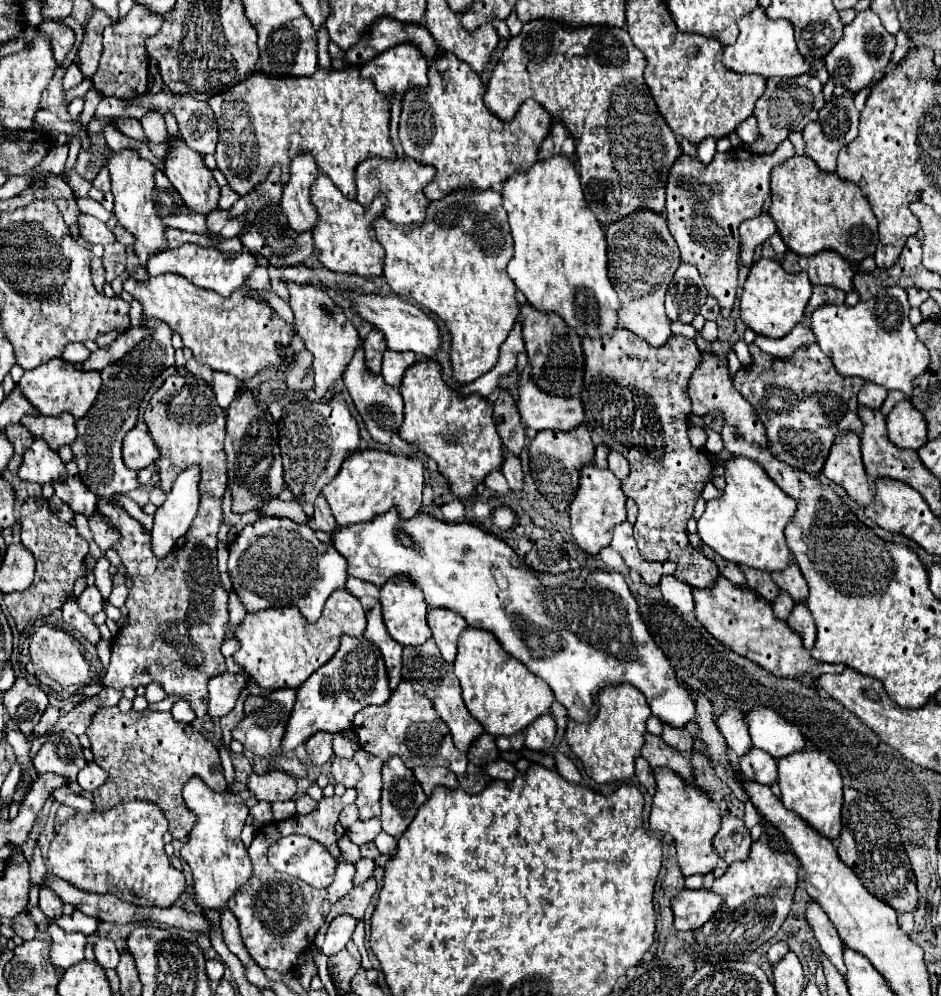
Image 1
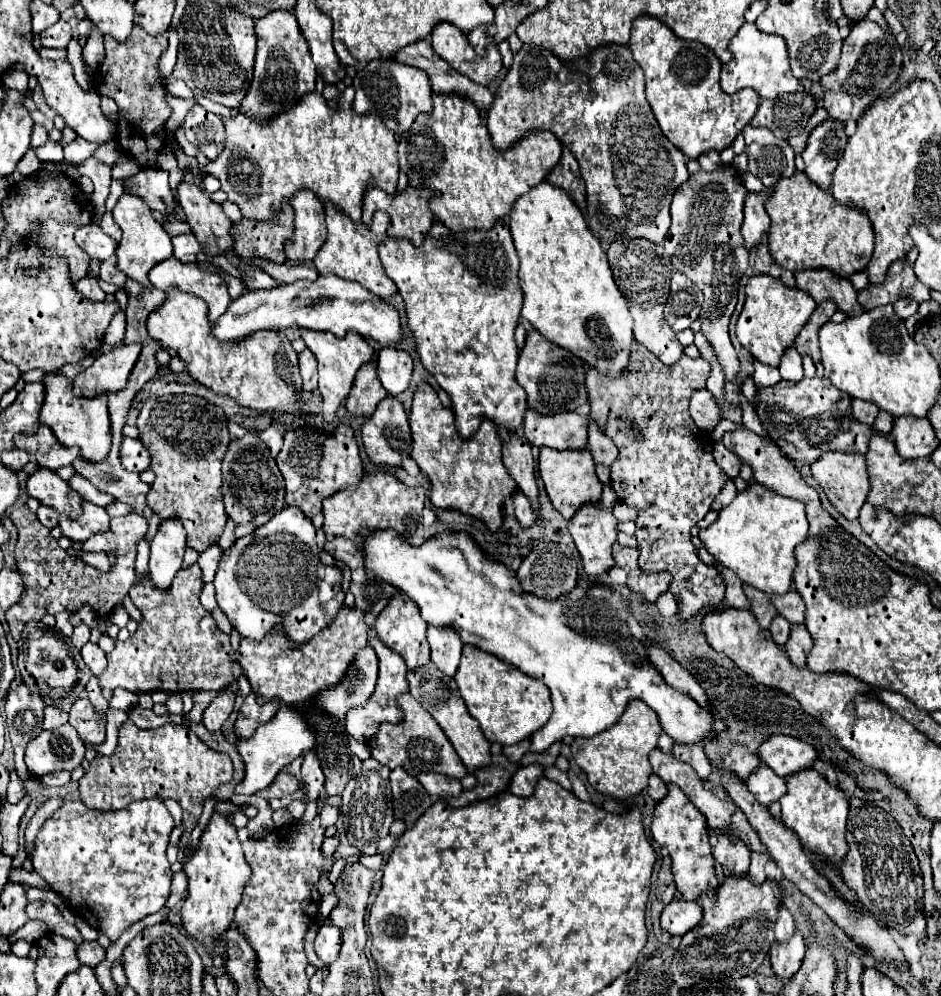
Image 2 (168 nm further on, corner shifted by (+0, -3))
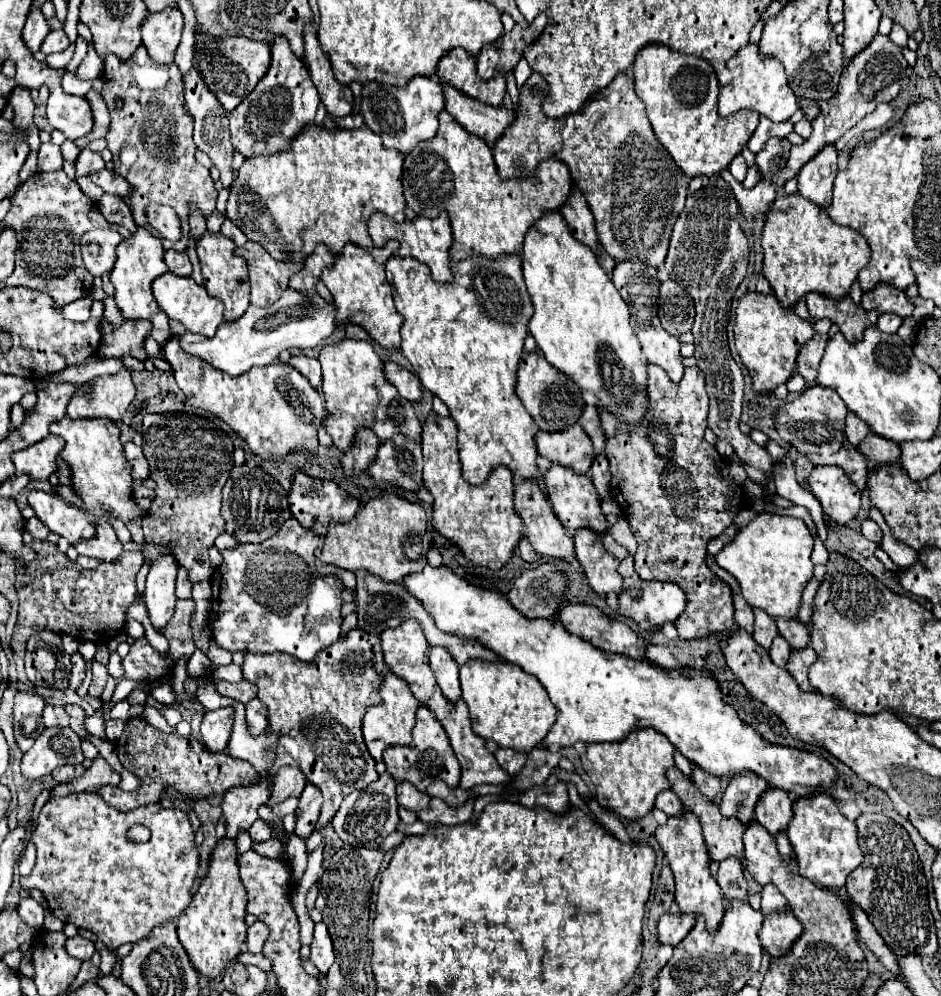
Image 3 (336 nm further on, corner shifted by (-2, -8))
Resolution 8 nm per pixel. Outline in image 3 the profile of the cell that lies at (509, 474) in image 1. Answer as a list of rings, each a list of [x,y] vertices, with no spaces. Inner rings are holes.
[[[526,536],[520,540],[520,544],[518,544],[518,552],[520,552],[520,556],[526,560],[526,562],[536,562],[536,552],[534,552],[534,548],[532,548],[532,544],[526,540]]]

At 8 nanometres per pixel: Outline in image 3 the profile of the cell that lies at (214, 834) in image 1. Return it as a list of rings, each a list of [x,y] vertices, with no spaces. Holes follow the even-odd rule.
[[[222,838],[210,852],[208,872],[202,878],[192,902],[178,918],[178,938],[186,948],[194,968],[208,978],[216,978],[228,962],[232,962],[240,952],[246,940],[248,926],[244,924],[248,894],[238,876],[236,864],[236,842],[232,838]]]

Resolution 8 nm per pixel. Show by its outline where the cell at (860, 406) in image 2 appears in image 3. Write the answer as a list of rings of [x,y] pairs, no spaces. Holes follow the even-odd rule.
[[[848,412],[844,432],[846,432],[846,436],[848,436],[848,440],[850,440],[852,444],[860,444],[860,442],[866,438],[866,434],[870,432],[870,428],[868,428],[868,424],[866,424],[864,420],[860,420],[854,412]]]

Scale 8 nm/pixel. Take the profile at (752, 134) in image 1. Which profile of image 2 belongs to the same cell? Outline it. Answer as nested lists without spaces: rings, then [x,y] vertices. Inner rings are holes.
[[[744,127],[746,153],[750,159],[748,171],[754,173],[764,187],[774,187],[780,179],[794,175],[794,149],[786,139],[774,137],[768,129]]]

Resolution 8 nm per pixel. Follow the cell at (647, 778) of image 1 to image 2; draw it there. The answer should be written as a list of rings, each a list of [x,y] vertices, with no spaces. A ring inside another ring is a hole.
[[[652,775],[650,777],[650,785],[648,785],[648,795],[654,799],[654,801],[662,801],[668,793],[668,785],[658,777],[658,775]]]

